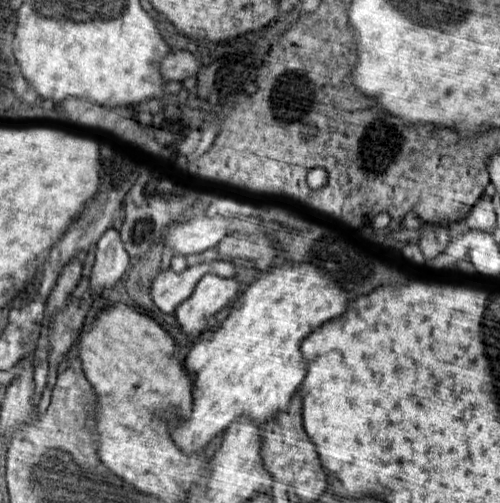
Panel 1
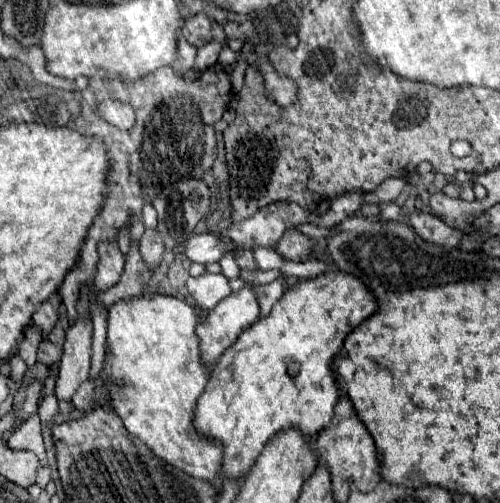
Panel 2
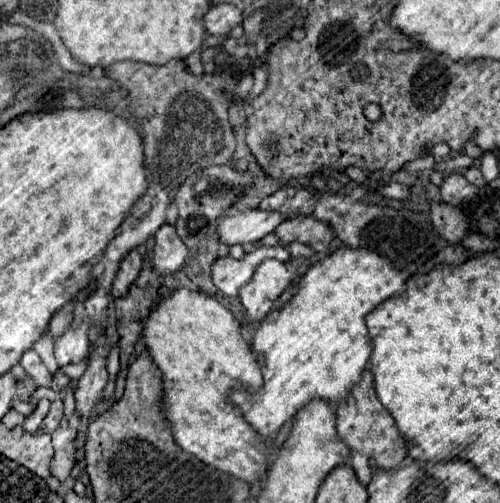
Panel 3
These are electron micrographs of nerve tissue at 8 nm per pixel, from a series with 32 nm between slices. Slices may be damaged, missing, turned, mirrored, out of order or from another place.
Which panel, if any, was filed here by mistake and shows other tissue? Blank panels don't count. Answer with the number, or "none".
none

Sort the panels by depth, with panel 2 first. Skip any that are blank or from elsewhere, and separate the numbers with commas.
2, 3, 1

